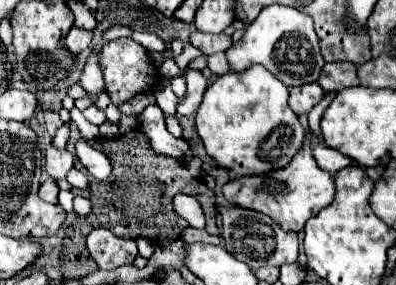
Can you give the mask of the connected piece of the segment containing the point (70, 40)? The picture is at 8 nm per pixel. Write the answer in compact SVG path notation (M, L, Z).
M73 25L71 31L65 37L65 45L67 45L67 49L71 49L71 53L77 55L77 53L81 53L83 49L89 47L91 39L93 39L93 31L87 31L87 29Z

